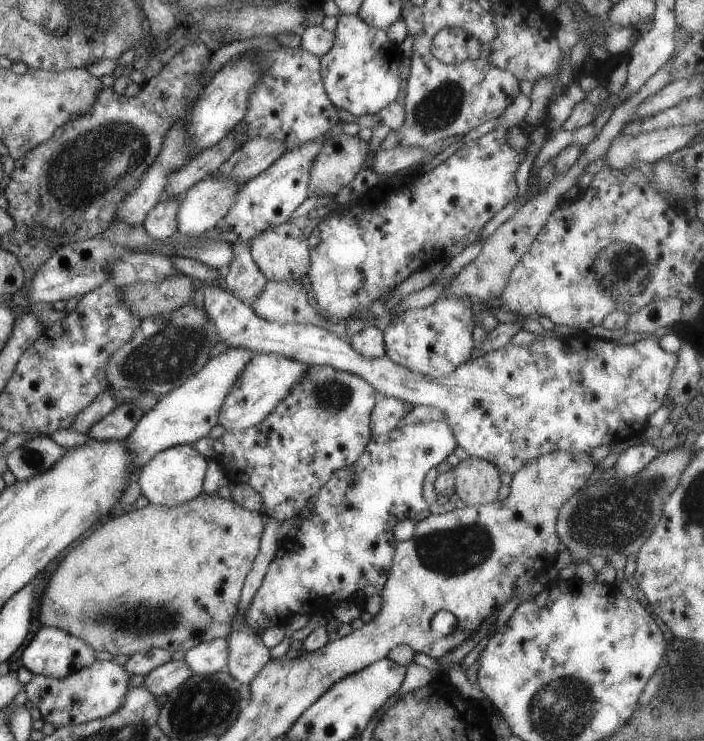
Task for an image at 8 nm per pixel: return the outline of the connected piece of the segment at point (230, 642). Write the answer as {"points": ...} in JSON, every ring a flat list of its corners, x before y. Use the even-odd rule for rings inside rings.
{"points":[[249,626,232,630,226,639,227,665,224,670,238,684,247,684,261,670,261,666,270,660,269,649,263,646,259,636]]}

